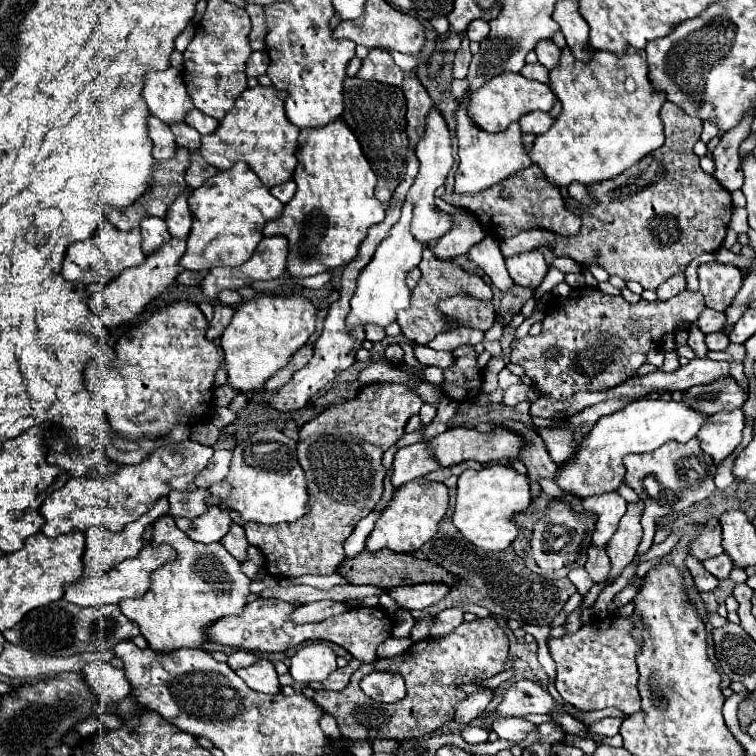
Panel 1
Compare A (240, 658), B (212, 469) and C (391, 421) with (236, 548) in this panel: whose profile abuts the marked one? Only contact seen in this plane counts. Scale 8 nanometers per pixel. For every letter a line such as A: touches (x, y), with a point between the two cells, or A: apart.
A: apart
B: apart
C: touches (245, 534)

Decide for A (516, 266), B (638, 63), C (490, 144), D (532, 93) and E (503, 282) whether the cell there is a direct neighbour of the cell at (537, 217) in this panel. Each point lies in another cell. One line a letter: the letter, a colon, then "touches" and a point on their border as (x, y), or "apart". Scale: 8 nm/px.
A: apart
B: touches (545, 176)
C: touches (493, 184)
D: apart
E: touches (493, 238)

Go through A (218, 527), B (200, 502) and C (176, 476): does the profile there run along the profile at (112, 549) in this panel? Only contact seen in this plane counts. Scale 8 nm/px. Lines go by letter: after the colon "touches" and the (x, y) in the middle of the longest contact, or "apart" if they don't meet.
A: apart
B: touches (168, 505)
C: touches (129, 522)

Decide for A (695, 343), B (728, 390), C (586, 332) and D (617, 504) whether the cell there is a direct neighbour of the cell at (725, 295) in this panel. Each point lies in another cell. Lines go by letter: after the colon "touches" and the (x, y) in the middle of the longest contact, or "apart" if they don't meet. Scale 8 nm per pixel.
A: apart
B: apart
C: touches (703, 298)
D: apart

